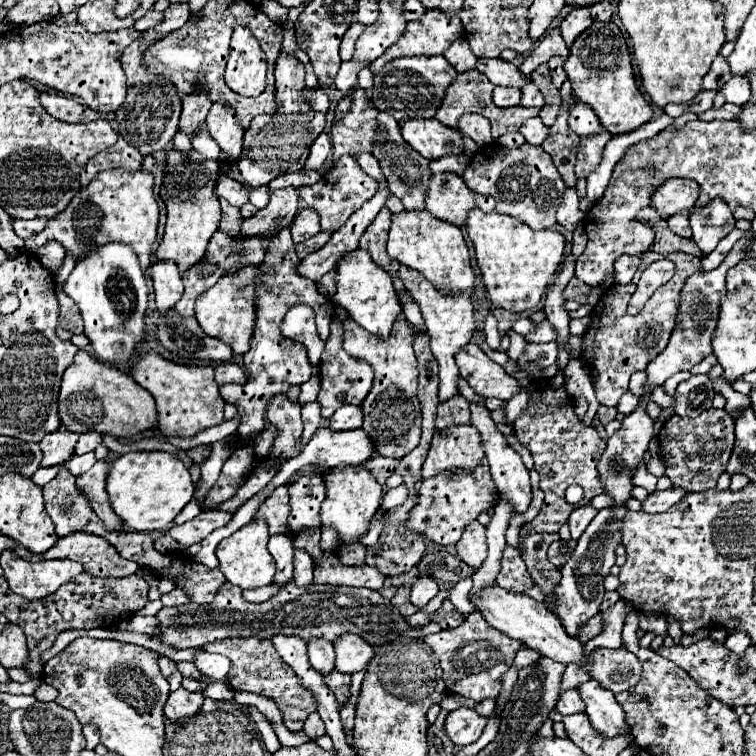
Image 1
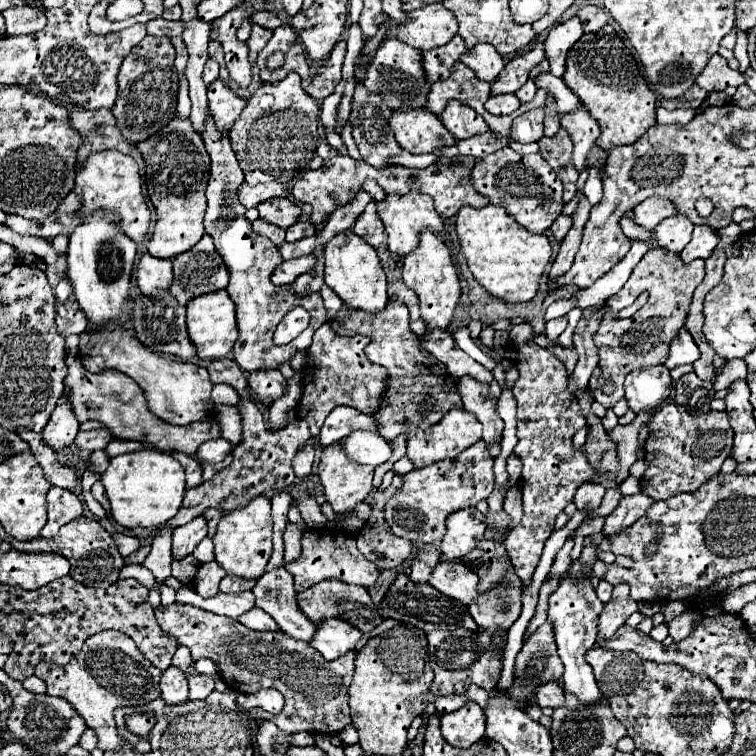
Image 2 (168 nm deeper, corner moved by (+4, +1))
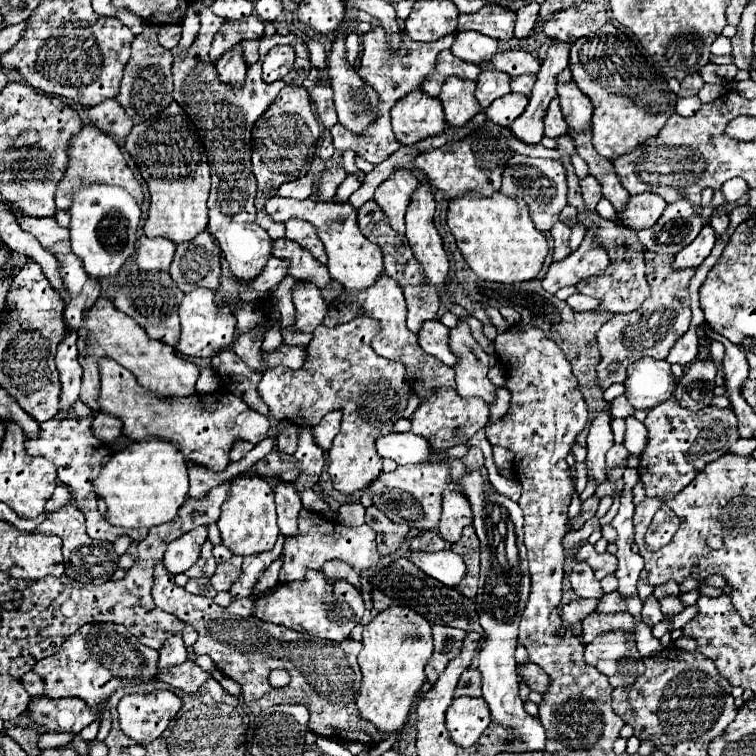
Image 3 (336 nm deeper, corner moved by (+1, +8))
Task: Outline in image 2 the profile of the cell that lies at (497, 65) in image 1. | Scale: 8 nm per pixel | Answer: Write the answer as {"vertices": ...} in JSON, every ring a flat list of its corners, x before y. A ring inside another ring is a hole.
{"vertices":[[476,44,476,48,466,50,460,62,464,62,480,80,486,80,486,82,494,82,504,68,502,56,496,52,496,48,488,44]]}

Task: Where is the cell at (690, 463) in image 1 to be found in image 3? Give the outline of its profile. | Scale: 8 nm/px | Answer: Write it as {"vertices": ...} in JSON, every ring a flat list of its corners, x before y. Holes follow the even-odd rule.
{"vertices":[[675,397,655,405,647,411,647,447,641,453,641,463,637,467,641,483,647,491,647,497,671,499,683,487,687,487,705,465,723,457,729,447,739,439,737,417,731,409,707,407,701,411,689,411,681,407]]}

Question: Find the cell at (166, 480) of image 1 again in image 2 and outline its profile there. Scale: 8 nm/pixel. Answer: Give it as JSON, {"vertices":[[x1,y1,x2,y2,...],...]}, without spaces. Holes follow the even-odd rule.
{"vertices":[[144,448,130,454,120,454,110,460,110,466,100,476,110,500,110,514,116,524,124,528,156,528,168,522,180,510,182,496,186,492,184,468,180,462,160,450]]}

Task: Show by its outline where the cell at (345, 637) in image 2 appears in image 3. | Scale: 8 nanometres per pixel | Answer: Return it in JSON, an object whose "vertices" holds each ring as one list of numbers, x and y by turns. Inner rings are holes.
{"vertices":[[307,573,303,581,279,583,279,589,275,589,271,597,257,599,253,615,289,629,305,629,319,639,343,641,363,617,363,599,353,585,347,585,347,581,337,581,335,585,331,585,323,577,323,573]]}

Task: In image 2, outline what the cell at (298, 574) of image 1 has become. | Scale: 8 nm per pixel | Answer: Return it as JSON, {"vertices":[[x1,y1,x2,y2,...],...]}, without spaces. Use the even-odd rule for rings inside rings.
{"vertices":[[288,522,288,528,284,530,284,560,292,562,300,556,300,538,302,538,302,530,296,524]]}

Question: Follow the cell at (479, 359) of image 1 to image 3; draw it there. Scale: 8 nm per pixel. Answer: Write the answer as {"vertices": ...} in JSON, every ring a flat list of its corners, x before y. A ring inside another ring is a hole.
{"vertices":[[431,319,431,321,423,323,423,327,419,331,419,345,425,353,437,357,445,365,449,365,449,367,457,365,455,353,449,347,449,329,439,319]]}

